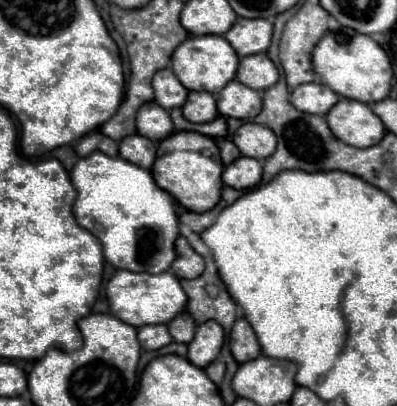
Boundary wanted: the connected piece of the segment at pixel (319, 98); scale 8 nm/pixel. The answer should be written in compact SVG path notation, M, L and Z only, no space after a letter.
M301 84L291 92L291 104L307 114L327 114L331 106L337 102L337 94L331 92L325 84Z

